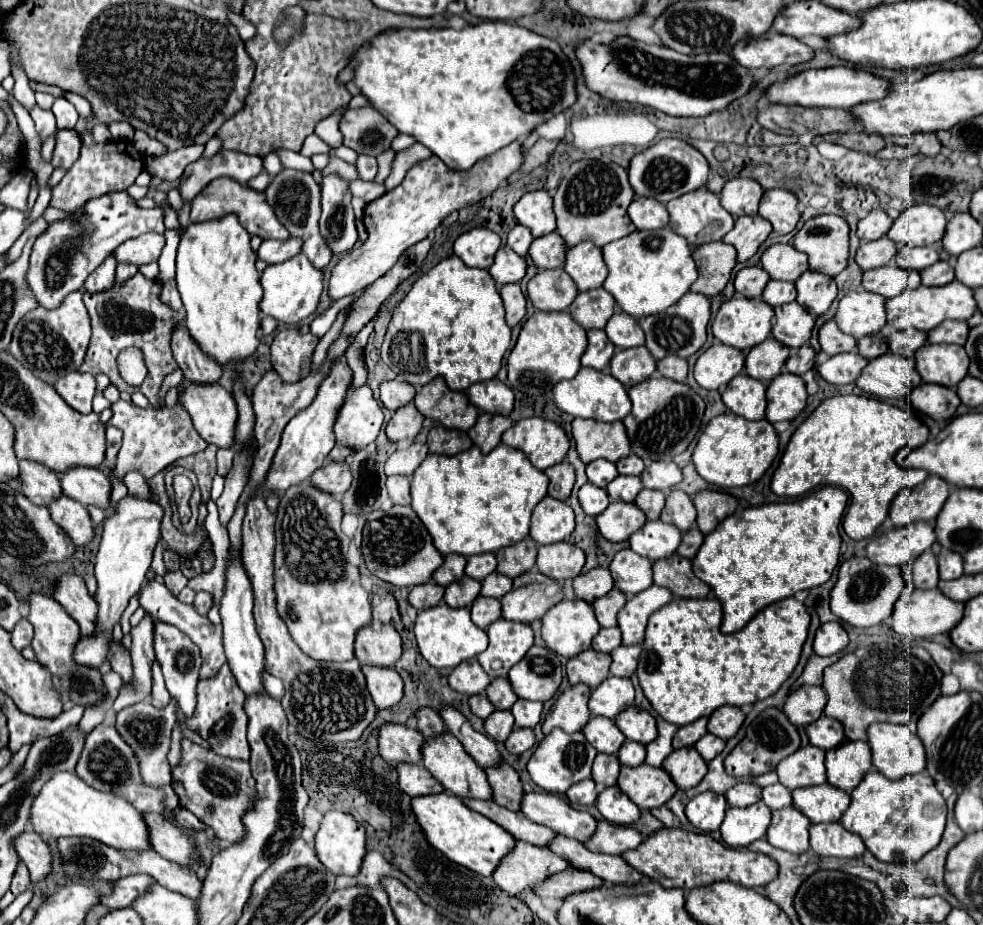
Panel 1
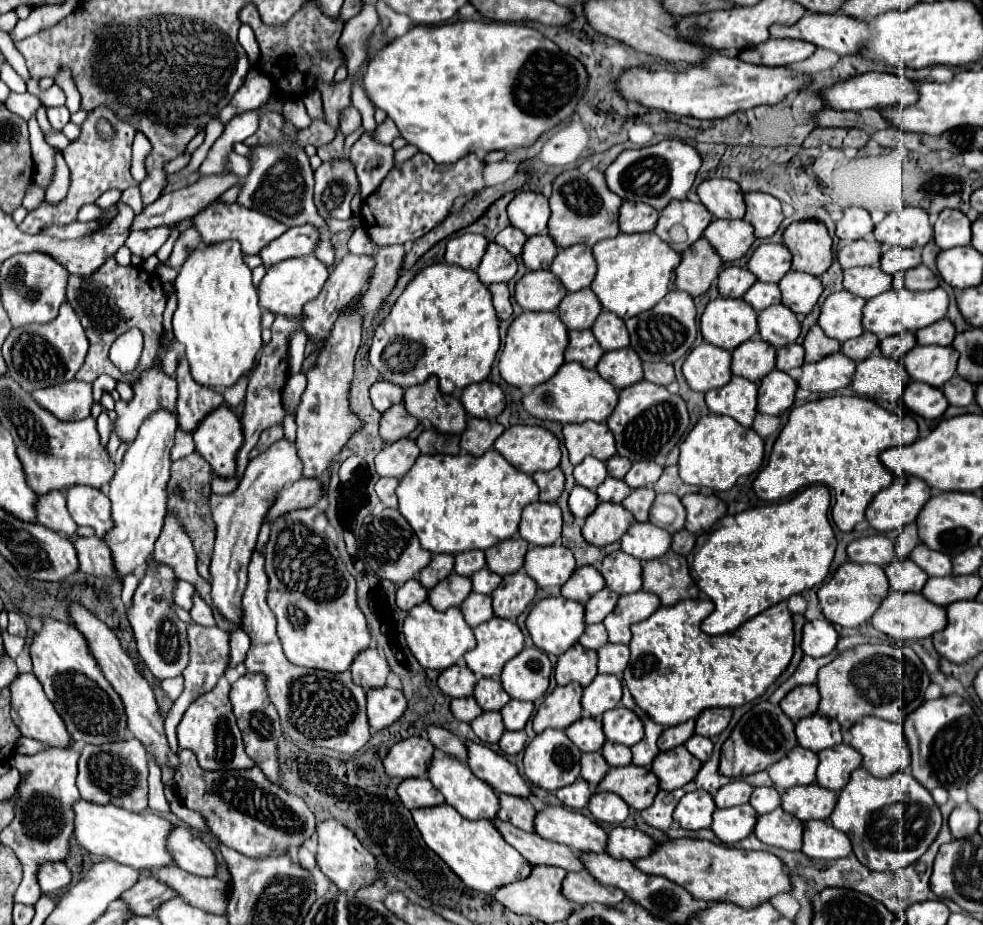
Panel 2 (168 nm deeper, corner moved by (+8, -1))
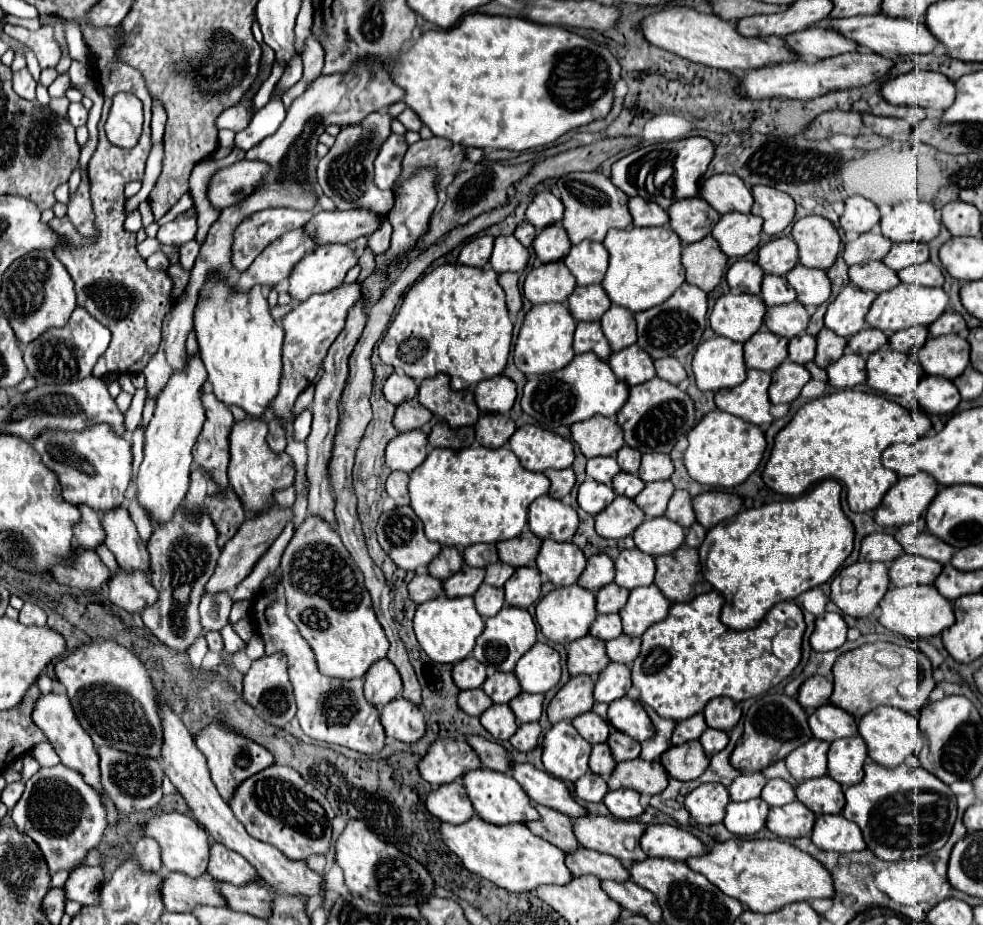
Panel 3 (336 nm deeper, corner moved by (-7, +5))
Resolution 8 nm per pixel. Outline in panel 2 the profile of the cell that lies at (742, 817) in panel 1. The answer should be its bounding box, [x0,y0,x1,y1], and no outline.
[712,805,756,845]

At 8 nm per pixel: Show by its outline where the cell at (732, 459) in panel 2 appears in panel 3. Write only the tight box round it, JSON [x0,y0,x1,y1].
[683,411,767,487]

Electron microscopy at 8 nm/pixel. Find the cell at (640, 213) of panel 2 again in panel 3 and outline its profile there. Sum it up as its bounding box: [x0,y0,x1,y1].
[629,197,669,227]

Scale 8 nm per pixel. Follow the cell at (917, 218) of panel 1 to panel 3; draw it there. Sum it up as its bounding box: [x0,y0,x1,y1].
[881,201,941,246]

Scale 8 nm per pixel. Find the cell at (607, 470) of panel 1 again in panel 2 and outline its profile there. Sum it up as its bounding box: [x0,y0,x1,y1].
[574,457,608,491]

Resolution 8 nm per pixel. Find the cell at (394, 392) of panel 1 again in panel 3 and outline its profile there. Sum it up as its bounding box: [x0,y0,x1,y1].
[383,373,417,405]

